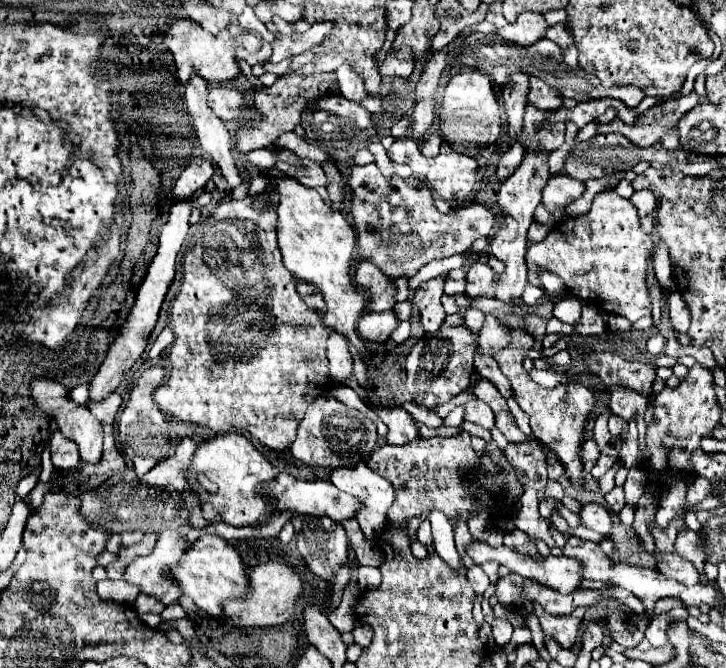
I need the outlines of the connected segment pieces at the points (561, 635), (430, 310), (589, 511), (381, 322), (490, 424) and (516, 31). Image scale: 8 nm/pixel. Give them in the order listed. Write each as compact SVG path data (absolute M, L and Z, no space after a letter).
M537 609L535 615L539 617L545 635L551 635L561 647L571 649L577 641L585 609L577 609L577 613L571 613L569 617L549 617L549 613L541 613L541 609Z
M439 275L439 277L423 283L421 289L417 289L415 295L411 297L411 303L419 309L417 319L427 333L435 333L445 319L445 309L441 305L443 281L445 281L445 275Z
M595 503L583 505L581 523L583 523L583 527L593 529L593 531L597 531L603 537L611 537L611 533L613 533L611 513L603 505L595 505Z
M383 311L383 313L365 313L359 319L357 331L363 341L371 343L383 343L389 339L391 331L397 327L397 319L393 311Z
M473 397L473 399L469 399L465 403L465 421L481 425L485 429L493 429L495 427L495 415L493 415L491 407L485 401L477 399L477 397Z
M521 13L513 23L507 23L507 41L517 45L533 45L545 37L547 23L541 13Z

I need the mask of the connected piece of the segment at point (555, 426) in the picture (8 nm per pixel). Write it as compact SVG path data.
M515 331L511 335L509 345L503 351L495 353L495 361L499 363L499 369L503 371L503 375L511 381L519 407L529 415L533 435L543 445L547 445L547 449L551 449L557 455L559 463L565 467L565 473L567 473L567 479L571 481L571 485L579 493L583 493L585 481L583 481L583 465L581 465L579 447L583 441L583 429L585 429L587 415L595 409L595 395L591 389L587 389L581 383L565 383L559 389L543 389L537 383L533 383L529 379L527 371L523 369L523 359L527 357L527 351L531 347L533 347L533 337L527 331Z

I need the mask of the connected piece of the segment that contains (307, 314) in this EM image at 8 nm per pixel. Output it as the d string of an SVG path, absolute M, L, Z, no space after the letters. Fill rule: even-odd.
M267 189L267 191L263 191L263 193L255 195L255 197L245 197L245 199L241 199L241 201L231 199L231 201L219 203L219 205L213 209L213 213L209 213L207 221L197 225L197 229L195 229L195 233L197 233L197 235L195 235L195 243L191 245L191 249L182 255L182 257L177 257L175 279L161 306L162 309L164 305L166 305L167 311L168 305L173 303L171 313L169 313L169 327L171 327L171 329L173 329L173 333L175 333L175 341L173 341L173 345L169 347L169 353L167 353L167 361L169 361L169 365L171 365L171 373L169 373L169 377L167 377L165 385L161 385L161 387L155 391L155 401L157 401L157 405L159 405L159 409L161 409L163 413L171 415L171 417L173 417L173 419L177 419L177 421L183 421L183 423L195 423L195 425L207 427L207 429L211 429L211 431L215 431L215 433L227 433L227 431L241 431L241 429L243 429L243 431L247 431L249 435L253 435L255 439L259 439L263 445L267 445L267 447L271 447L271 449L285 449L285 447L289 447L289 445L293 443L293 437L295 437L297 425L299 425L301 417L305 415L305 409L307 409L309 401L311 401L311 399L315 399L315 397L319 397L319 395L323 395L323 393L325 393L325 389L327 389L327 385L329 385L329 365L327 365L327 357L325 357L325 343L327 343L327 335L331 333L331 329L323 325L321 315L317 315L315 311L311 311L311 309L309 309L309 307L301 301L301 297L299 297L299 295L297 295L297 291L295 291L295 279L293 279L293 275L285 269L285 265L283 265L283 261L281 261L281 251L279 251L279 247L277 247L277 235L275 235L275 221L277 221L277 213L275 213L275 209L277 209L277 203L279 203L279 197L277 197L277 193L275 193L273 189Z

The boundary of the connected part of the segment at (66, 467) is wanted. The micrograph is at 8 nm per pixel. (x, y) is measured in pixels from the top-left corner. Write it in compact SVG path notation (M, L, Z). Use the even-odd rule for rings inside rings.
M59 431L51 433L49 441L51 441L51 459L59 471L71 471L79 465L79 451L73 441L69 441Z

